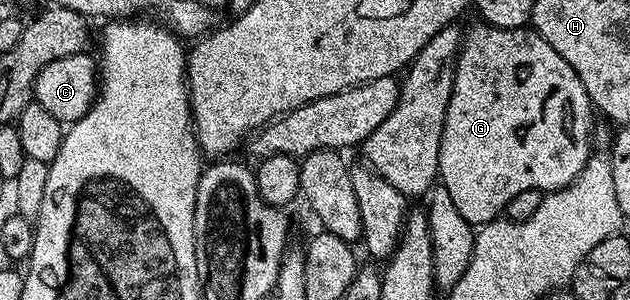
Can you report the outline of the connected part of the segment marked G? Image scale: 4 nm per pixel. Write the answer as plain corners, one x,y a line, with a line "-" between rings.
485,21
479,24
479,27
465,32
462,49
458,52
452,97
448,101
448,113
444,117
444,133
440,137
440,161
438,162
438,179
441,186
445,187
449,196
452,197
457,212
471,225
490,223
499,218
505,212
512,197
521,190
534,189
549,193
559,191
561,187
567,187
592,157
590,147
592,148
592,132
596,126
596,111
580,77
572,69
572,65
568,65
568,61
564,61
564,57
560,57
560,53
556,53
556,49
548,45
548,41
544,41
544,37
540,37
537,31
526,27
517,27
509,31
503,27
492,27

